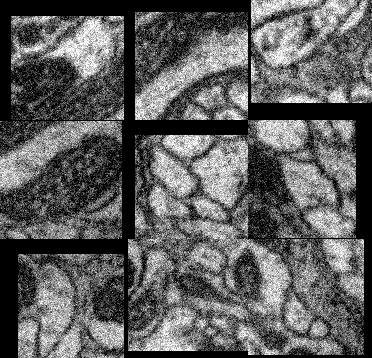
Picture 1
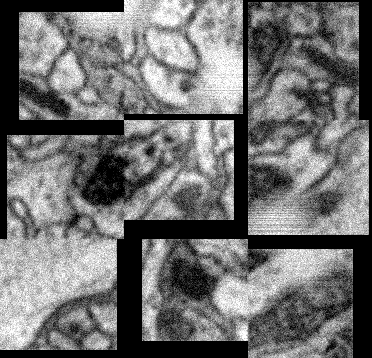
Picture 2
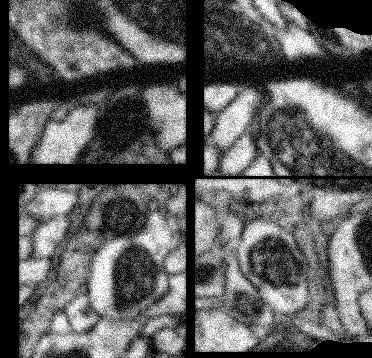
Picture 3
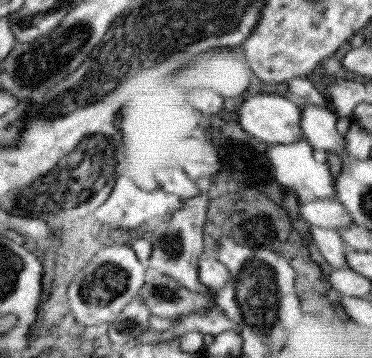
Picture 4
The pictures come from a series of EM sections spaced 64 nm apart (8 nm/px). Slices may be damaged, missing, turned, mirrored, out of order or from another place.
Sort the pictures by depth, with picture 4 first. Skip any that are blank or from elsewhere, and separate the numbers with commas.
4, 3, 1, 2

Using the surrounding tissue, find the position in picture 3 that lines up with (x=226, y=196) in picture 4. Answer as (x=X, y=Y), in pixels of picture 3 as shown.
(x=152, y=158)

